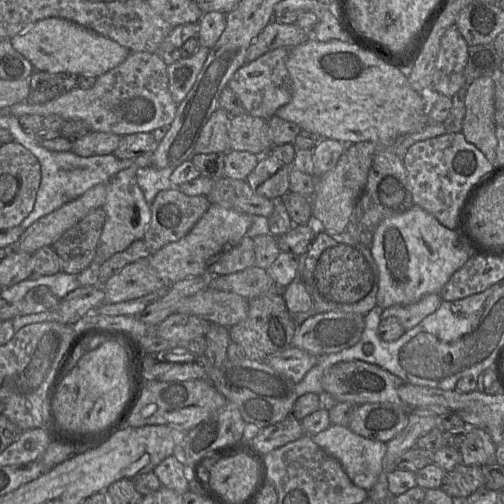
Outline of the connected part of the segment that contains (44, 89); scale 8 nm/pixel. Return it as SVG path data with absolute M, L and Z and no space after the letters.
M34 71L29 77L30 91L26 99L31 104L45 103L77 86L78 76L68 73Z

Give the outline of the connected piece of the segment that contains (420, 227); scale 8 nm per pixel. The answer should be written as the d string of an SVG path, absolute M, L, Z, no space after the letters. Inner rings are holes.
M415 205L379 223L370 251L378 268L376 305L382 309L410 305L427 294L440 293L453 273L471 257L470 248L459 241L455 230L444 227L432 214Z

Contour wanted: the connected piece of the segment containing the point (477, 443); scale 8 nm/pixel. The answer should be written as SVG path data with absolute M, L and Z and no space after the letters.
M484 428L465 429L465 438L459 448L461 463L466 466L485 466L496 462L496 445Z

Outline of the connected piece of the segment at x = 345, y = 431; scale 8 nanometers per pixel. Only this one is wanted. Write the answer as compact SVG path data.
M330 425L311 438L322 450L340 462L349 479L356 486L369 492L376 484L382 472L387 443L362 437L351 431L348 426L340 425Z

